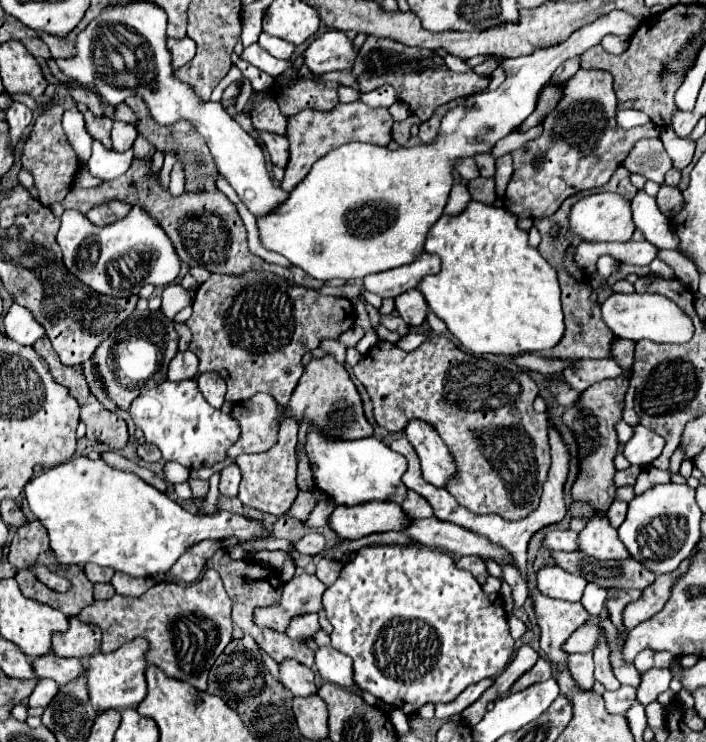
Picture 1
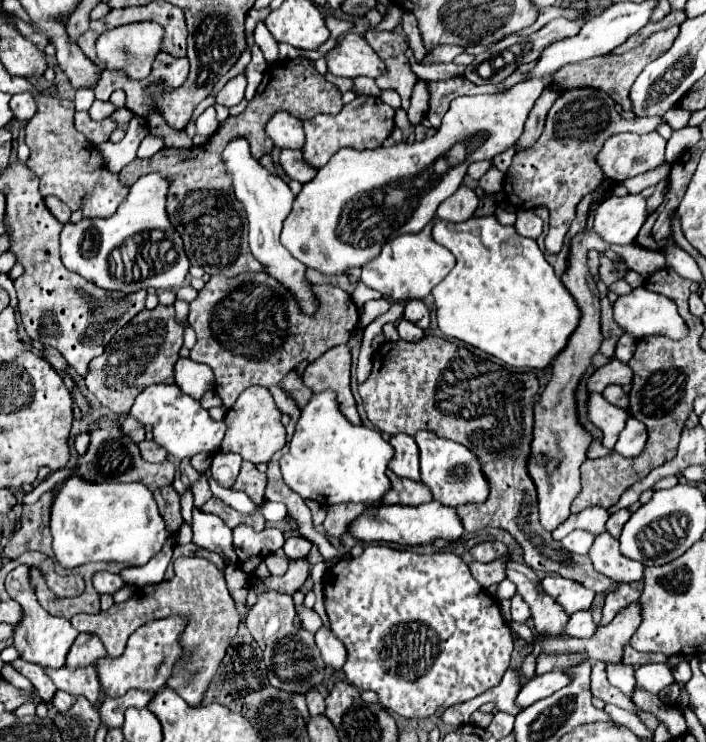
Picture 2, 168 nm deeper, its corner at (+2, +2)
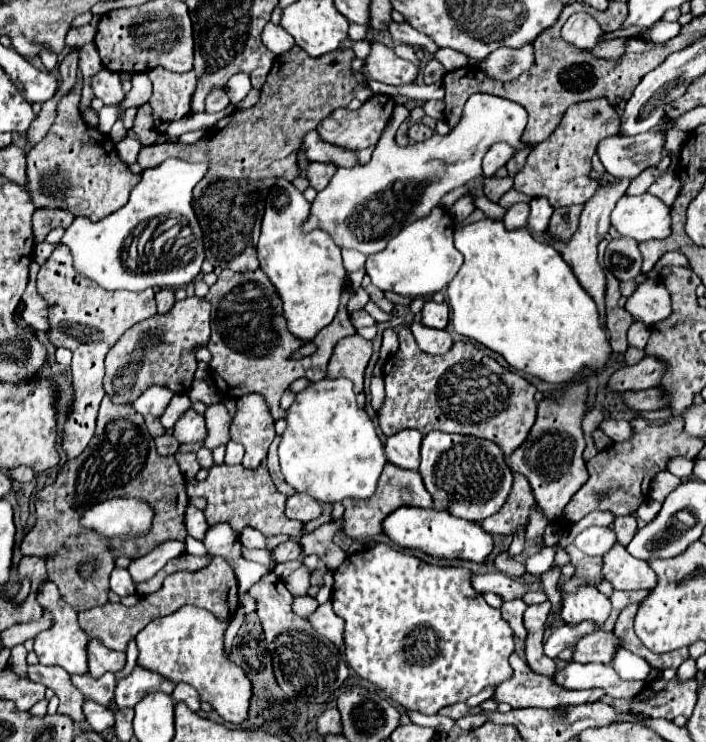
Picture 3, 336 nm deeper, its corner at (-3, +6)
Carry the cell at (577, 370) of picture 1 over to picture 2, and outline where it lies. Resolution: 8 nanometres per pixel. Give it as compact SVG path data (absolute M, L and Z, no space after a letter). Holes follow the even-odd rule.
M613 360L607 366L595 370L595 374L587 380L587 388L591 392L603 392L609 384L619 384L619 386L629 386L633 380L633 370L629 368L629 364L621 362L621 360Z

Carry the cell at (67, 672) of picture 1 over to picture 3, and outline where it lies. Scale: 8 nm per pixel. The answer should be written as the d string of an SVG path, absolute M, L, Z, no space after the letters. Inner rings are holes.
M106 672L102 678L90 678L88 674L74 674L72 676L72 684L90 700L106 706L112 696L114 696L114 686L116 686L116 680L114 680L114 674Z

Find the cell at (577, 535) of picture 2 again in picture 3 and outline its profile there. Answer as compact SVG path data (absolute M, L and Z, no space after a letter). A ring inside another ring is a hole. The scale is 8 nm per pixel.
M590 526L576 536L574 546L588 556L602 556L602 554L606 554L606 550L610 550L610 546L614 542L616 542L616 538L614 538L612 528Z

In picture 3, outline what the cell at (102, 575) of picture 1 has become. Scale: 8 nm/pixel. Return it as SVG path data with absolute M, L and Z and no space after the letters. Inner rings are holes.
M114 568L112 570L112 574L110 574L110 590L116 592L118 596L128 596L128 594L136 592L128 570L124 570L124 568Z

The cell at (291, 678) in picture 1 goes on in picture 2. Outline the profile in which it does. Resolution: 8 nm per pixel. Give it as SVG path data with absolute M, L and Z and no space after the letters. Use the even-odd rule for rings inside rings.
M311 690L311 692L307 694L307 706L309 706L311 716L321 716L321 714L325 714L325 700L323 700L323 696L321 696L317 690Z

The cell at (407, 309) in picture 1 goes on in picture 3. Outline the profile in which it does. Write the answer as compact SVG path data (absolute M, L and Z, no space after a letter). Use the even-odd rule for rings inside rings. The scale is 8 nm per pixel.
M428 300L422 308L422 324L430 328L446 328L448 324L448 304L436 304L434 300Z

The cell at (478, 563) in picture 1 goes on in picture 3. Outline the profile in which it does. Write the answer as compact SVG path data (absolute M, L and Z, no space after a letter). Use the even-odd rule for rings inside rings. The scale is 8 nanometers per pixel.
M524 528L514 534L514 540L512 540L510 548L508 548L508 554L514 558L514 556L518 556L522 550L524 550Z

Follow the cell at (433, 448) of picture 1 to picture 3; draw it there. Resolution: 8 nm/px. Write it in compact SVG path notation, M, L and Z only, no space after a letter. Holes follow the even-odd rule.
M438 430L424 436L422 464L418 472L424 478L426 490L434 498L436 510L448 510L450 514L472 522L480 522L482 518L498 512L512 486L512 470L506 464L502 450L494 442Z

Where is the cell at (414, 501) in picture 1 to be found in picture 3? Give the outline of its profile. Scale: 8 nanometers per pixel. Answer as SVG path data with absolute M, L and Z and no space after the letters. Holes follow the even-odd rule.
M386 464L382 478L378 482L378 490L362 500L362 502L342 502L344 504L344 516L342 516L342 534L352 538L352 540L366 540L374 534L382 532L382 518L386 518L386 514L390 514L392 510L396 510L398 506L422 506L422 508L430 508L432 506L432 498L428 494L428 490L424 488L422 476L420 472L414 470L404 470L398 468L394 464Z

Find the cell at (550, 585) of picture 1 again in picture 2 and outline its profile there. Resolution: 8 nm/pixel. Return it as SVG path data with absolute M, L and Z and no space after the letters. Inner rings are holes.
M549 574L543 578L541 582L545 594L549 594L557 604L561 604L561 608L571 616L577 610L589 610L593 604L593 596L595 592L585 590L585 586L581 586L579 582L561 578L559 574Z

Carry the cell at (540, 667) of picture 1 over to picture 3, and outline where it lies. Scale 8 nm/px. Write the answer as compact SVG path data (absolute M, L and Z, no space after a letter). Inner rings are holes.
M596 632L584 636L572 652L572 662L600 662L600 664L610 664L614 650L620 646L616 636L612 632Z

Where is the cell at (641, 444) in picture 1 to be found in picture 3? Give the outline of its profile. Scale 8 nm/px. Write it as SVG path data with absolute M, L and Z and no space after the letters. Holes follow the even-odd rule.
M604 420L600 426L614 442L628 442L634 436L634 430L630 428L630 422L626 420Z

